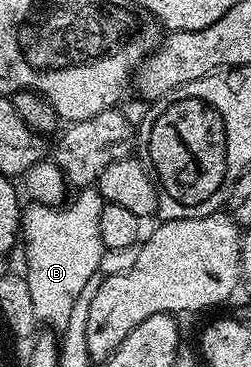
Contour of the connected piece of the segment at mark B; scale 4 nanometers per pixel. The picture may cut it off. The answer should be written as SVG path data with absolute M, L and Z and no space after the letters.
M95 187L82 188L76 195L73 201L71 199L60 206L28 202L19 217L19 231L22 244L25 243L27 259L24 276L31 294L31 305L35 305L38 321L57 327L53 329L63 329L69 322L75 299L89 277L100 270L101 255L105 250L99 235L99 217L105 204L104 199Z

